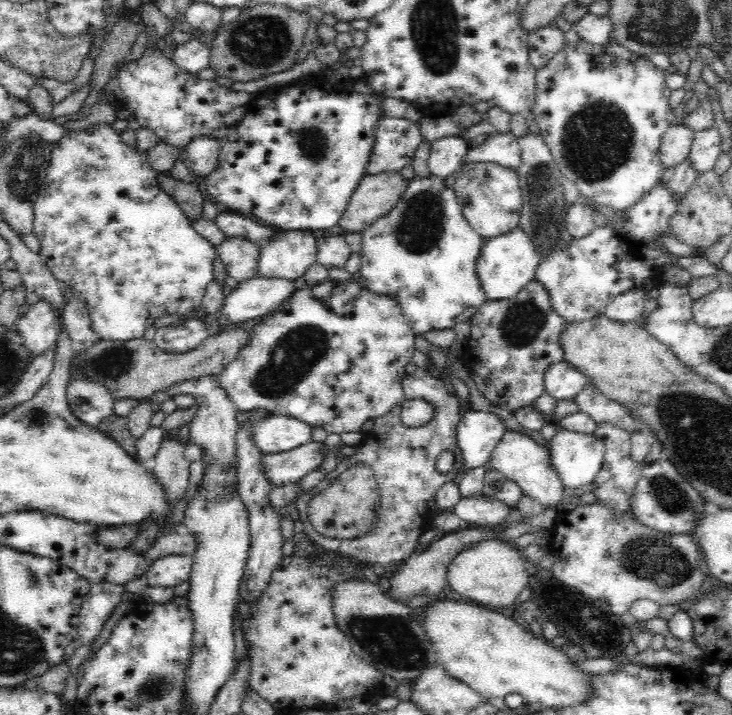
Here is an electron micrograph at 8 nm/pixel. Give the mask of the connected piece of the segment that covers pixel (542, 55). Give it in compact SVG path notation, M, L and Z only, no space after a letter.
M551 25L528 34L529 64L538 71L565 46L563 33Z

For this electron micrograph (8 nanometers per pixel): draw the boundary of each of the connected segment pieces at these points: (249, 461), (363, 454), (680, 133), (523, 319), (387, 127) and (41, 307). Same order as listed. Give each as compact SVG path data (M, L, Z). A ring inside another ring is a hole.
M252 419L244 423L242 428L238 428L236 436L236 448L238 457L238 489L241 490L241 502L246 506L249 516L249 531L251 544L249 547L249 556L246 566L238 586L239 600L253 605L257 603L263 590L267 587L271 574L280 564L283 556L281 550L283 547L282 533L280 533L280 518L276 509L269 504L267 497L271 492L269 480L262 473L262 452L256 448L250 439L250 426Z
M423 367L404 377L402 386L406 400L420 399L434 406L430 422L426 422L424 426L404 426L398 405L394 411L373 419L372 427L365 434L366 438L355 446L355 454L340 457L336 467L326 473L317 486L298 498L295 507L300 517L299 521L304 525L303 532L309 534L310 541L318 544L320 553L340 551L340 556L347 560L380 564L384 570L391 573L410 556L415 555L416 546L420 544L419 539L424 532L430 530L429 522L435 514L429 512L428 501L435 498L436 492L446 482L459 479L459 472L464 468L461 451L457 448L457 426L462 418L458 409L459 397L446 389L446 383L435 381ZM420 446L425 446L425 451L422 451ZM443 450L453 450L458 457L449 473L441 473L436 469L436 456ZM356 462L366 464L373 470L379 493L379 504L375 509L377 520L364 536L354 536L354 539L332 539L311 528L307 506L316 494L323 492L331 482L339 478L342 470Z
M683 122L670 125L662 136L659 149L660 160L664 169L681 165L689 158L691 146L694 141L695 131Z
M532 280L525 288L508 300L486 300L478 309L478 312L470 319L470 336L464 344L466 358L473 358L466 362L468 372L476 388L492 404L505 408L511 413L519 408L531 408L533 401L545 392L544 374L546 369L553 364L562 362L563 348L559 336L566 328L565 320L551 306L549 294L538 284L538 280Z
M383 113L375 129L375 144L366 164L366 175L396 172L410 164L414 153L423 142L415 121L390 118Z
M38 301L31 305L23 316L19 316L14 331L22 336L22 344L30 352L30 358L55 346L60 330L58 311L48 301Z

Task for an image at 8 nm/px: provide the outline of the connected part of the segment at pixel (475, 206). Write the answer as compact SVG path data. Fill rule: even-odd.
M474 161L461 164L455 170L454 178L453 189L462 214L482 238L502 236L519 226L523 198L516 170L494 162Z

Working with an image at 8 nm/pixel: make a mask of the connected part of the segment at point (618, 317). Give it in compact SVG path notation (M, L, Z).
M630 289L615 296L605 308L605 315L611 321L618 323L636 322L637 318L644 313L644 300L646 292L641 289Z

